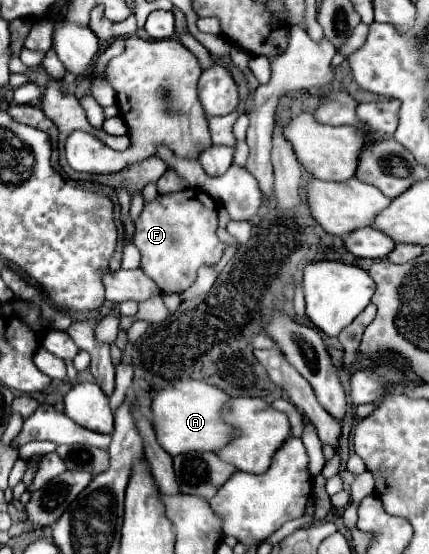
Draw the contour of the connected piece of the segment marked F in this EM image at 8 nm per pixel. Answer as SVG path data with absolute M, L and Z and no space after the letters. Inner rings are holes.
M184 189L178 193L160 195L152 203L144 205L144 211L136 221L134 245L142 253L142 271L154 283L158 283L160 291L186 291L196 281L200 267L216 265L222 259L226 243L218 239L216 231L218 207L208 193L198 189Z

